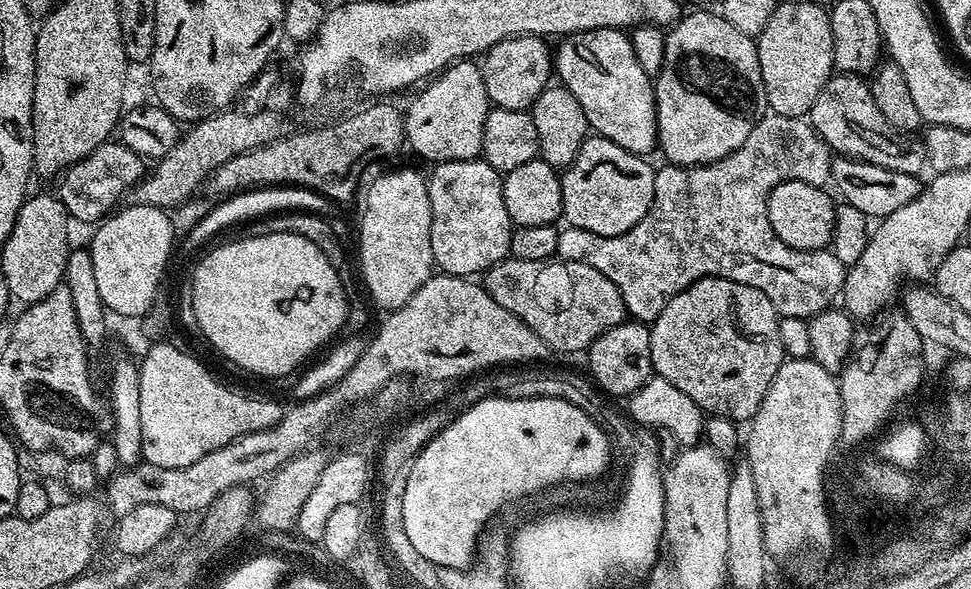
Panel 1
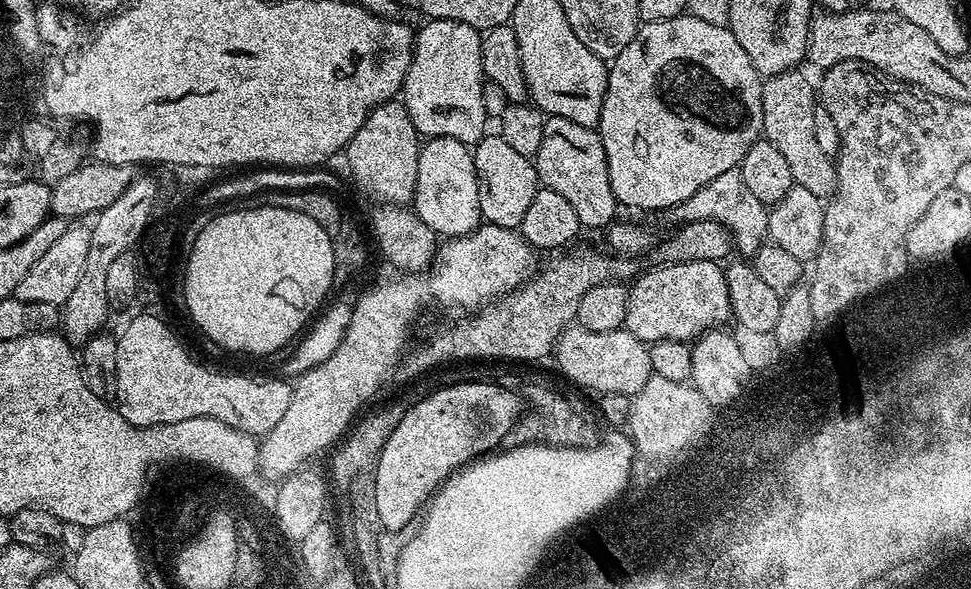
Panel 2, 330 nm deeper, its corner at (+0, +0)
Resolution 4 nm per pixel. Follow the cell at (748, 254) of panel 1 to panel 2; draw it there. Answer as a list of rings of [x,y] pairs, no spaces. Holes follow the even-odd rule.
[[[733,170],[726,174],[718,174],[714,182],[702,186],[686,202],[677,204],[671,209],[670,216],[676,219],[676,222],[687,222],[690,220],[713,220],[722,222],[726,230],[732,232],[732,242],[737,253],[741,252],[741,257],[752,258],[769,239],[768,233],[768,213],[769,209],[754,194],[750,194],[746,182],[739,170]]]

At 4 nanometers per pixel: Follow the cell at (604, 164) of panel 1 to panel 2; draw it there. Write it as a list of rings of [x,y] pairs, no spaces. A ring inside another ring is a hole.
[[[548,116],[542,130],[542,146],[538,146],[534,163],[539,183],[570,202],[574,214],[578,214],[581,229],[604,230],[617,219],[618,201],[612,189],[604,143],[596,128],[570,122],[570,118]]]

